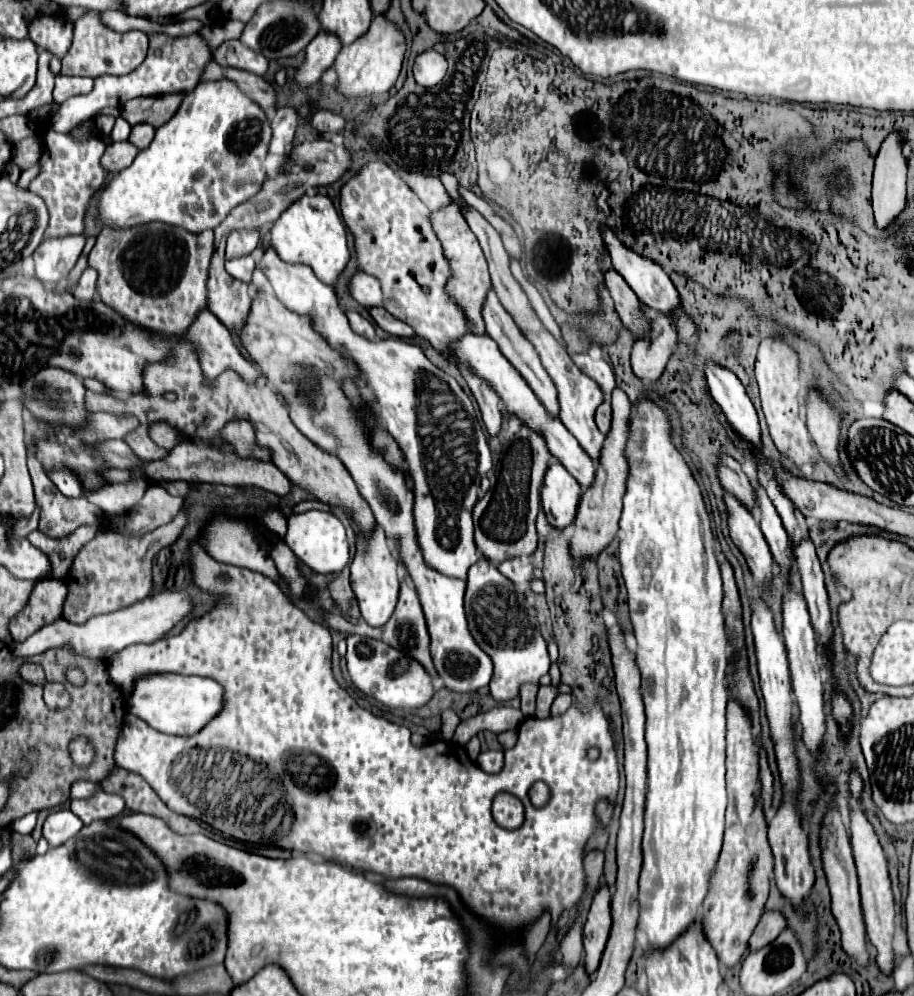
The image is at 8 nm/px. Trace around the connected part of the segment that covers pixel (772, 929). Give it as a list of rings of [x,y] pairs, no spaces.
[[[766,910],[762,914],[752,938],[750,938],[750,948],[758,950],[758,948],[768,946],[784,928],[786,928],[786,918],[780,912]]]

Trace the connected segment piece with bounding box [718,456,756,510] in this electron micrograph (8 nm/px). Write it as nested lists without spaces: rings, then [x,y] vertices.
[[[720,456],[718,462],[718,476],[726,492],[730,492],[736,500],[740,500],[748,510],[754,510],[754,486],[750,478],[744,474],[742,466],[730,458],[730,456]]]

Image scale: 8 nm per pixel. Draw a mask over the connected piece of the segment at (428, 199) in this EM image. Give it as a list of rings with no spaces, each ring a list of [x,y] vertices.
[[[390,166],[390,168],[394,168],[396,174],[404,178],[404,182],[418,194],[418,198],[430,210],[438,210],[440,206],[452,202],[452,198],[448,196],[446,188],[438,178],[430,178],[426,174],[414,174],[414,170],[398,170],[398,166]]]

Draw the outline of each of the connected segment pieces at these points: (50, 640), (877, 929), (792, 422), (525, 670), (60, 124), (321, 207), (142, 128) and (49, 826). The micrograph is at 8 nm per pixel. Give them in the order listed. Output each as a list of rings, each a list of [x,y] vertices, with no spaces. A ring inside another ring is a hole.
[[[164,590],[156,596],[148,596],[148,598],[136,602],[132,606],[126,606],[118,612],[94,616],[94,618],[86,620],[84,624],[70,624],[64,618],[58,618],[52,624],[40,628],[32,636],[28,636],[24,642],[12,644],[12,652],[14,652],[14,656],[30,658],[30,656],[36,656],[36,654],[42,654],[42,652],[50,650],[50,648],[68,646],[72,650],[72,654],[86,656],[86,658],[96,658],[96,660],[100,660],[100,658],[108,660],[110,656],[124,650],[126,646],[152,644],[152,642],[160,640],[178,620],[182,620],[190,612],[190,608],[192,608],[192,602],[184,592]]]
[[[856,768],[850,770],[850,836],[852,836],[852,850],[858,870],[858,882],[860,882],[860,896],[862,896],[862,910],[864,910],[864,922],[866,932],[870,938],[870,944],[878,950],[876,962],[878,966],[890,974],[894,968],[894,952],[892,952],[892,936],[894,936],[894,900],[890,890],[890,878],[888,878],[888,862],[884,858],[882,846],[878,842],[878,836],[872,828],[872,824],[866,818],[864,806],[862,806],[862,778]]]
[[[768,336],[760,342],[758,356],[756,356],[756,380],[760,386],[760,400],[762,410],[770,428],[770,436],[776,444],[776,448],[794,462],[800,470],[804,466],[816,464],[816,450],[810,444],[810,436],[806,430],[804,420],[800,418],[800,356],[798,352],[782,342],[780,338]]]
[[[480,558],[468,570],[464,610],[470,634],[492,658],[494,674],[490,680],[490,694],[496,702],[508,702],[516,698],[522,684],[538,684],[538,680],[548,674],[550,658],[546,640],[542,638],[540,624],[536,620],[536,608],[520,590],[516,590],[510,580],[506,580],[504,574],[500,574],[498,566],[486,558]]]
[[[196,32],[188,36],[166,36],[166,34],[148,34],[150,48],[146,60],[132,70],[126,76],[100,76],[94,80],[94,90],[84,96],[72,96],[66,100],[60,110],[50,118],[50,130],[58,132],[70,132],[76,124],[90,120],[96,116],[98,110],[112,106],[120,108],[132,98],[140,96],[162,96],[162,94],[186,94],[196,88],[202,70],[206,68],[206,62],[212,60],[212,52],[208,48],[208,42]]]
[[[304,194],[302,198],[298,198],[298,202],[290,204],[282,212],[282,216],[274,222],[270,234],[272,234],[272,246],[284,262],[308,264],[324,284],[334,286],[338,274],[348,264],[350,252],[346,246],[344,222],[338,216],[332,200],[322,194],[314,196]]]
[[[136,124],[134,128],[132,128],[132,134],[130,134],[130,142],[138,148],[138,150],[142,150],[142,148],[148,148],[150,146],[150,142],[152,142],[152,138],[154,138],[154,128],[152,126],[148,126],[148,124]]]
[[[56,810],[52,812],[46,822],[42,834],[48,838],[50,846],[60,846],[64,844],[70,836],[74,836],[84,824],[80,822],[78,816],[74,816],[70,810]]]

